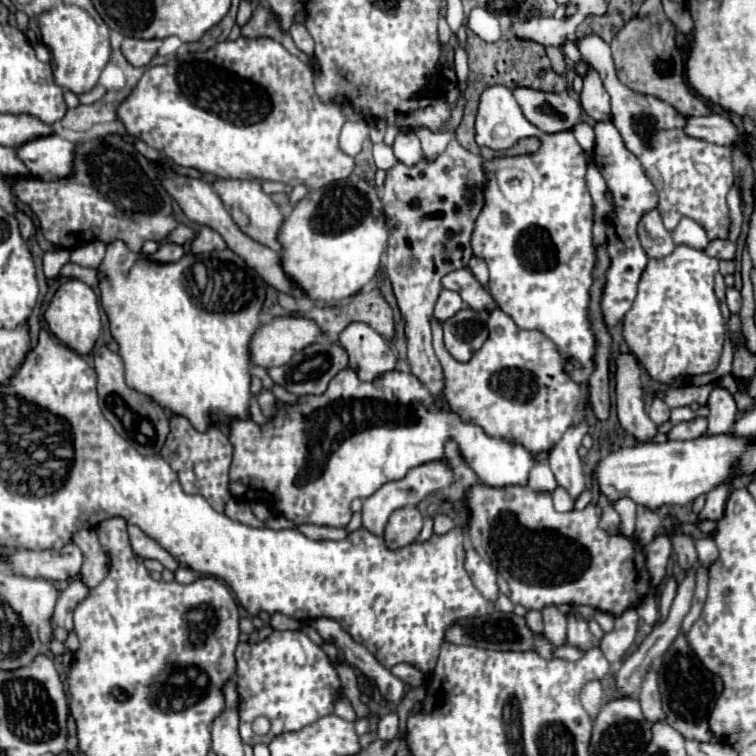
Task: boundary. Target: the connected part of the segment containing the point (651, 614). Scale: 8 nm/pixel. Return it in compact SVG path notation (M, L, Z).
M652 595L644 597L644 601L638 605L636 611L638 611L640 619L646 621L648 625L654 625L658 621L658 603L656 603L656 599Z

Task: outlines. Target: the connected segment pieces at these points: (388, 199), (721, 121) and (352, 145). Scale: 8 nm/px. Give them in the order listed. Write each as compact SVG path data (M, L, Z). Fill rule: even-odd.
M456 139L434 161L420 161L414 167L398 163L386 175L380 201L386 221L394 227L388 237L386 273L390 277L398 307L406 321L408 363L418 381L430 391L436 405L442 407L444 373L432 349L430 317L442 291L440 279L454 269L468 267L472 257L470 237L476 215L484 207L484 157L466 151Z
M706 115L706 117L688 117L686 133L696 139L704 139L708 143L734 147L738 139L742 139L738 127L722 115Z
M346 121L340 133L340 147L348 155L356 155L362 149L364 139L368 137L368 125L362 121Z

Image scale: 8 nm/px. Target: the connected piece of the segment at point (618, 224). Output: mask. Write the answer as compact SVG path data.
M600 121L594 125L596 133L596 145L594 145L594 163L598 171L602 173L608 191L612 195L612 211L606 217L606 251L610 257L610 267L606 271L606 285L602 291L602 317L606 327L614 327L622 323L624 315L632 307L632 299L636 297L636 287L640 281L640 275L648 263L648 257L640 245L636 227L644 213L656 209L658 205L658 191L652 185L652 181L644 175L640 161L624 147L624 141L620 139L620 133L610 121Z

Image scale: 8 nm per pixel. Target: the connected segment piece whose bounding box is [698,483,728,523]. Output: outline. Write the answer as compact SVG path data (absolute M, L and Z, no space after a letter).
M724 483L724 487L716 487L716 491L710 491L706 495L706 505L698 515L698 523L700 521L720 521L724 515L724 503L728 497L728 483Z

